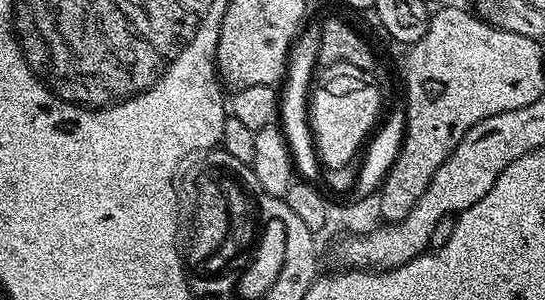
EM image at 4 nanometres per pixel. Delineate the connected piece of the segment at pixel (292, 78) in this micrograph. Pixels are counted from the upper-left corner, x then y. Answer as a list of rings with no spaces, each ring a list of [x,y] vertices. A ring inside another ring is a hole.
[[[306,23],[301,29],[301,35],[293,41],[292,55],[287,65],[287,75],[283,80],[283,95],[279,100],[279,124],[285,134],[285,141],[289,143],[289,149],[293,155],[296,171],[304,179],[313,182],[317,175],[323,172],[319,163],[317,145],[313,143],[313,130],[309,123],[309,105],[311,103],[311,85],[314,83],[315,60],[310,54],[319,50],[320,23]],[[309,52],[309,56],[307,53]],[[285,88],[285,92],[284,92]]]

